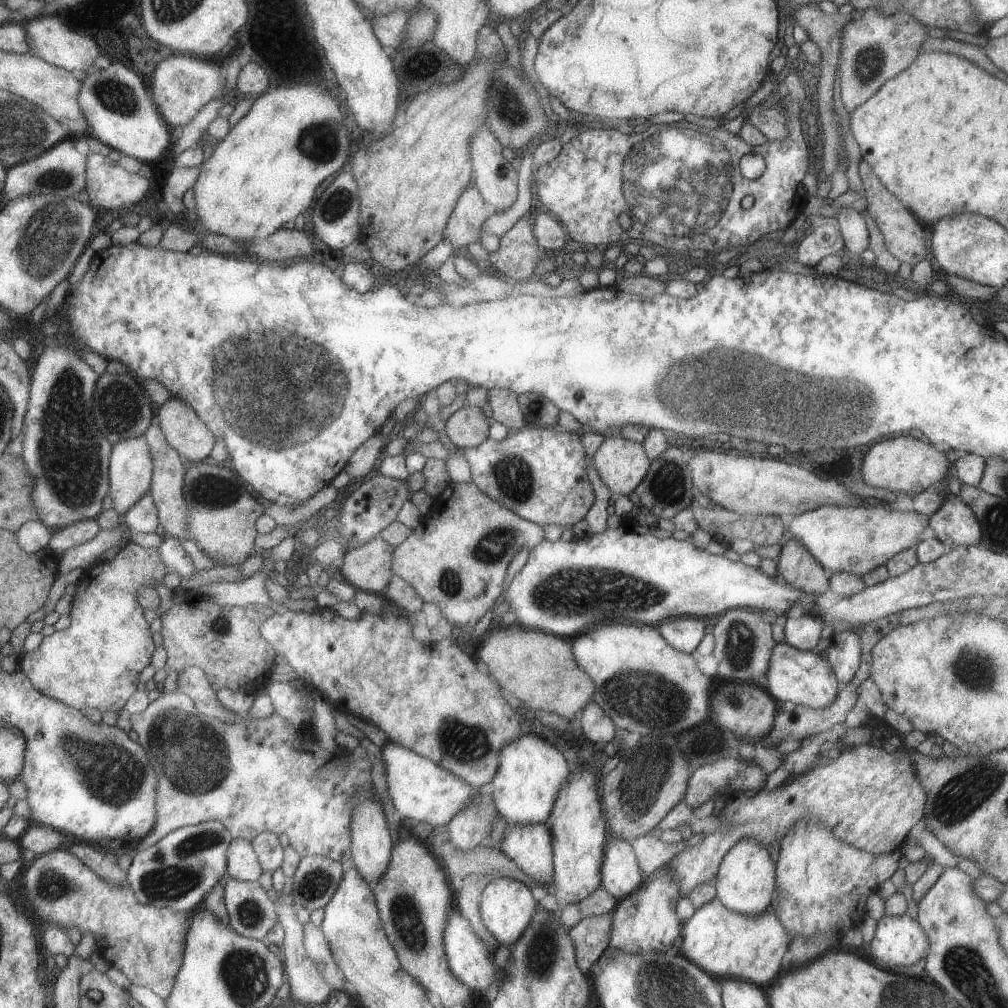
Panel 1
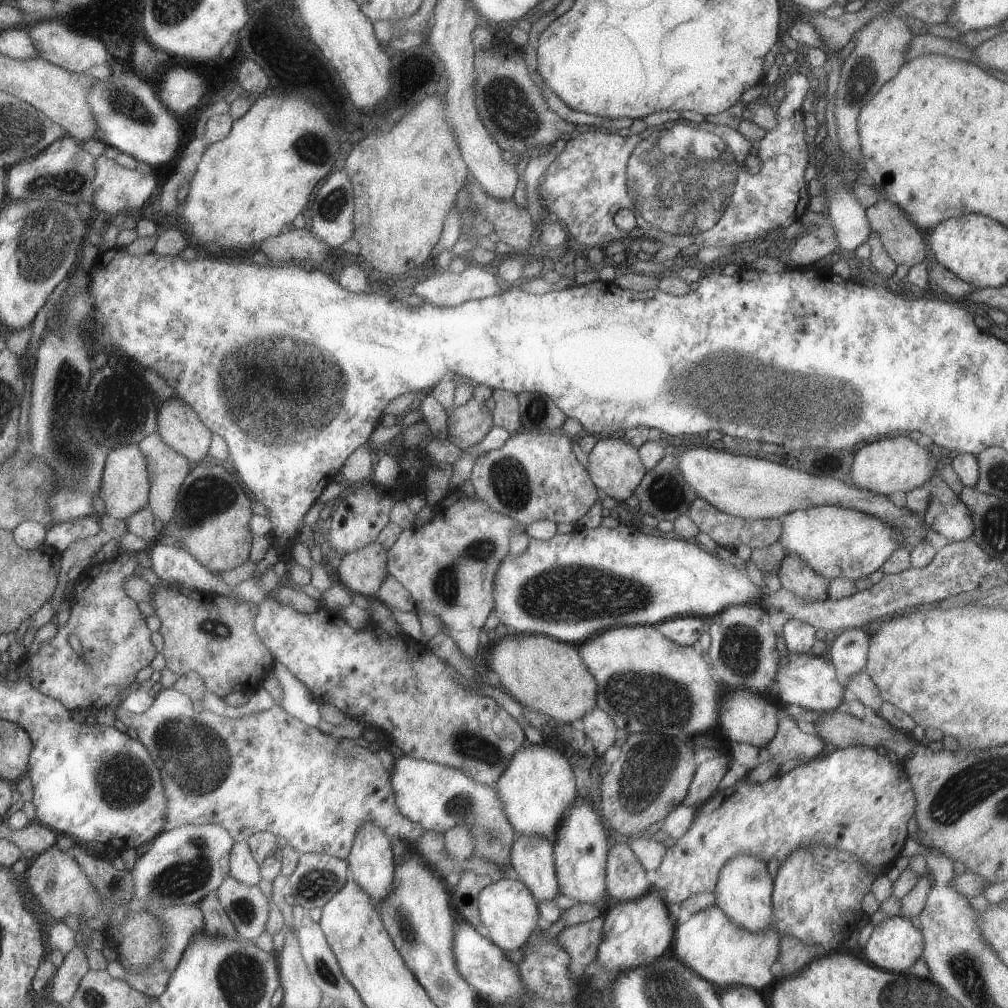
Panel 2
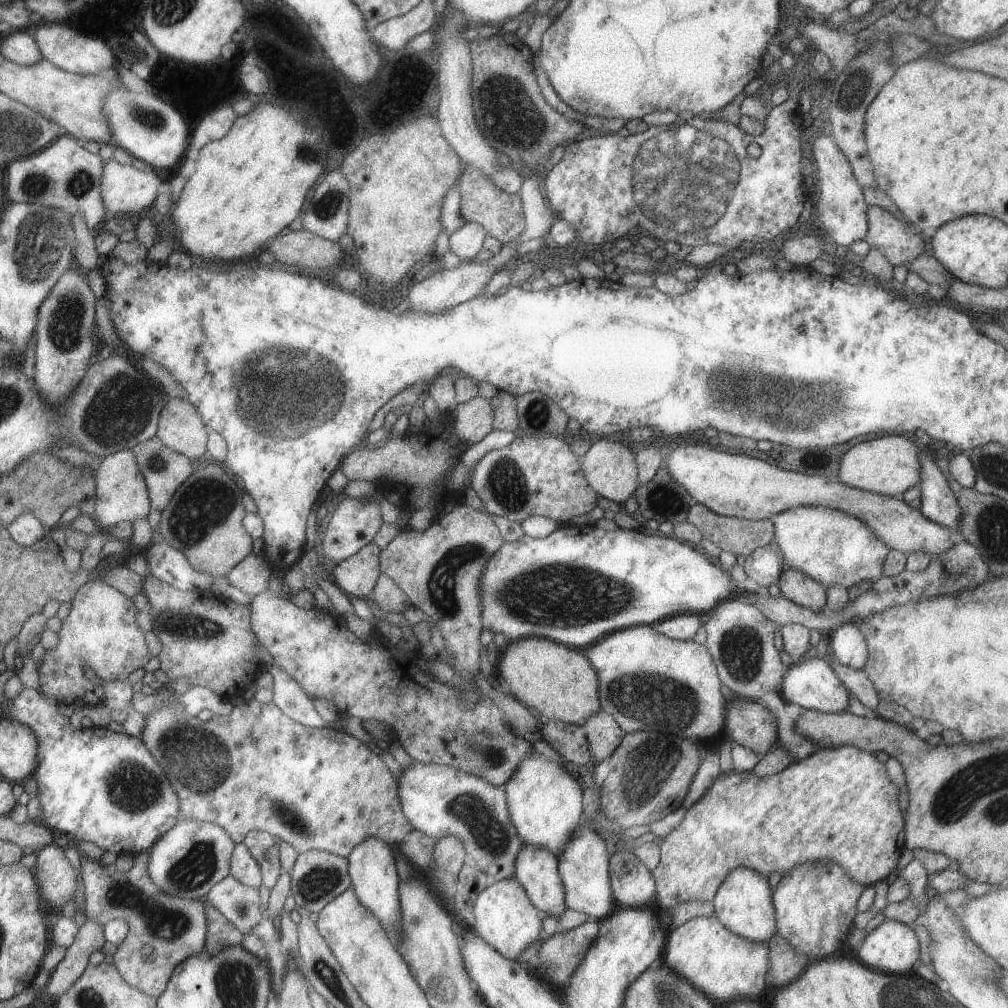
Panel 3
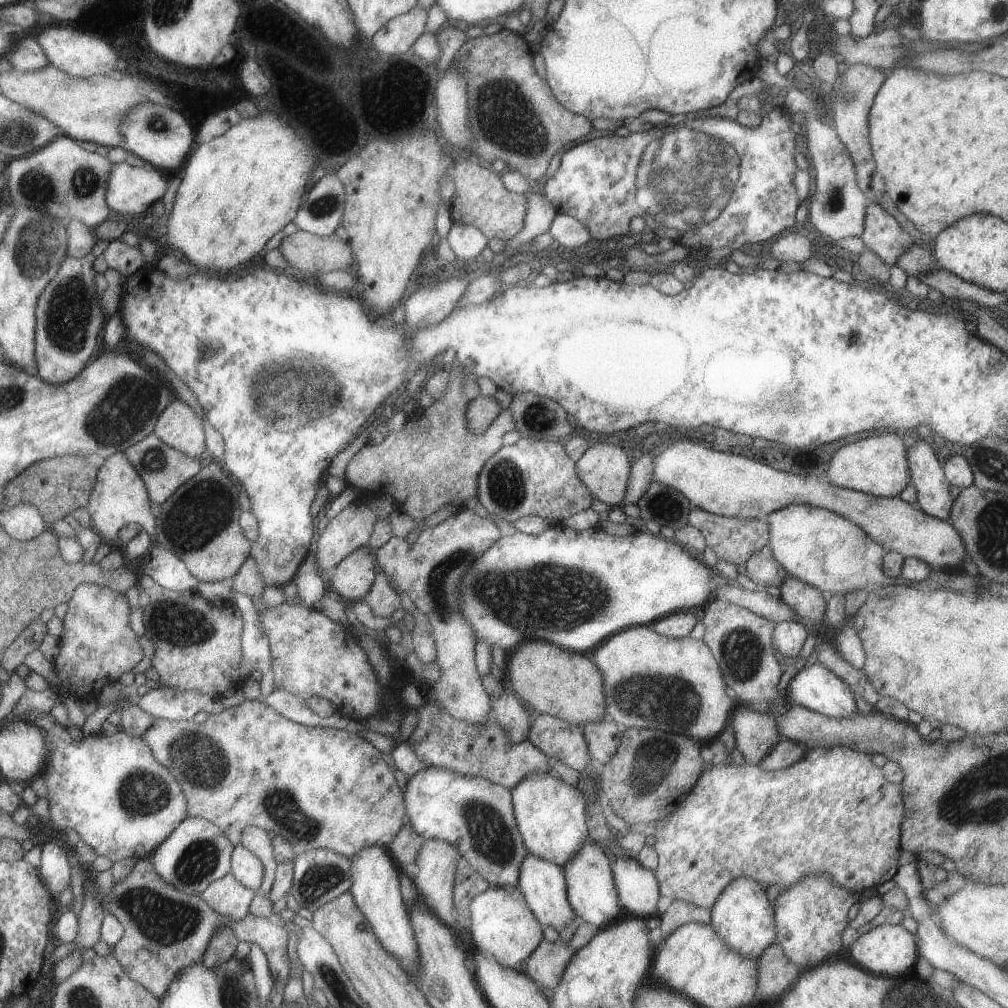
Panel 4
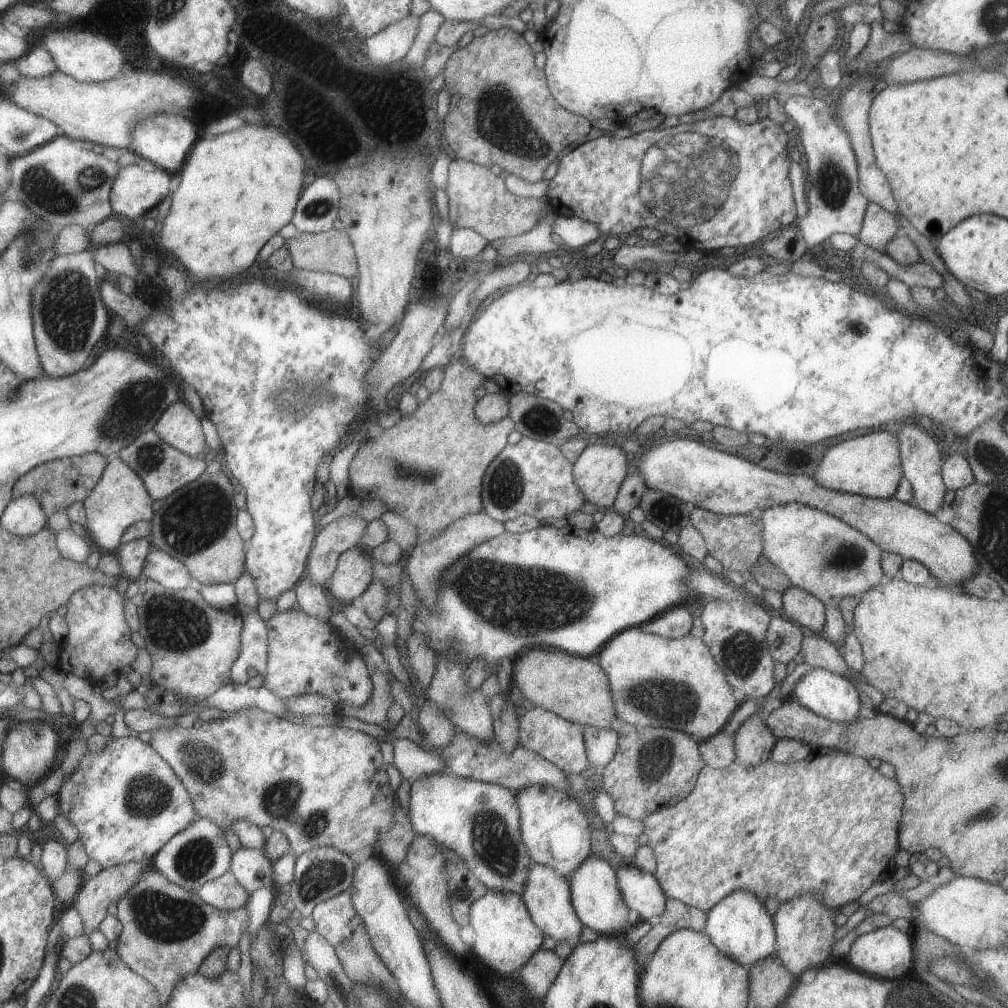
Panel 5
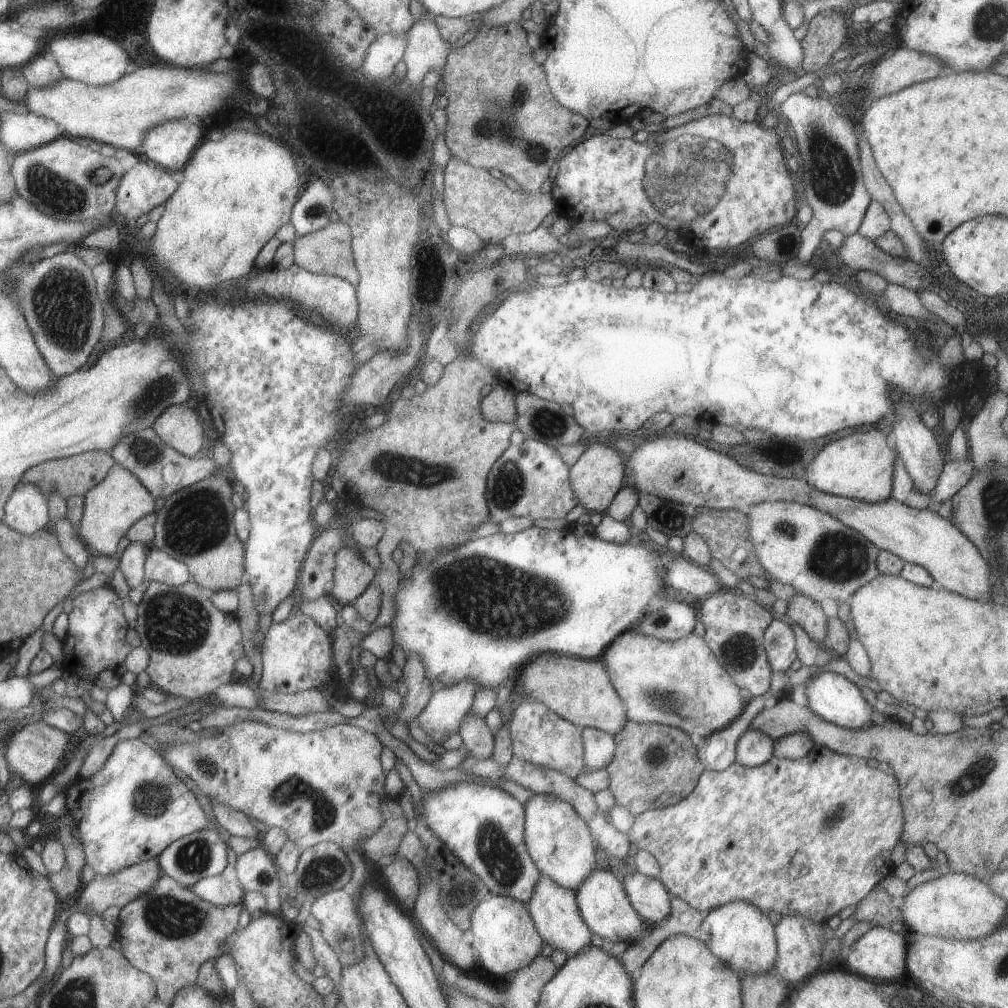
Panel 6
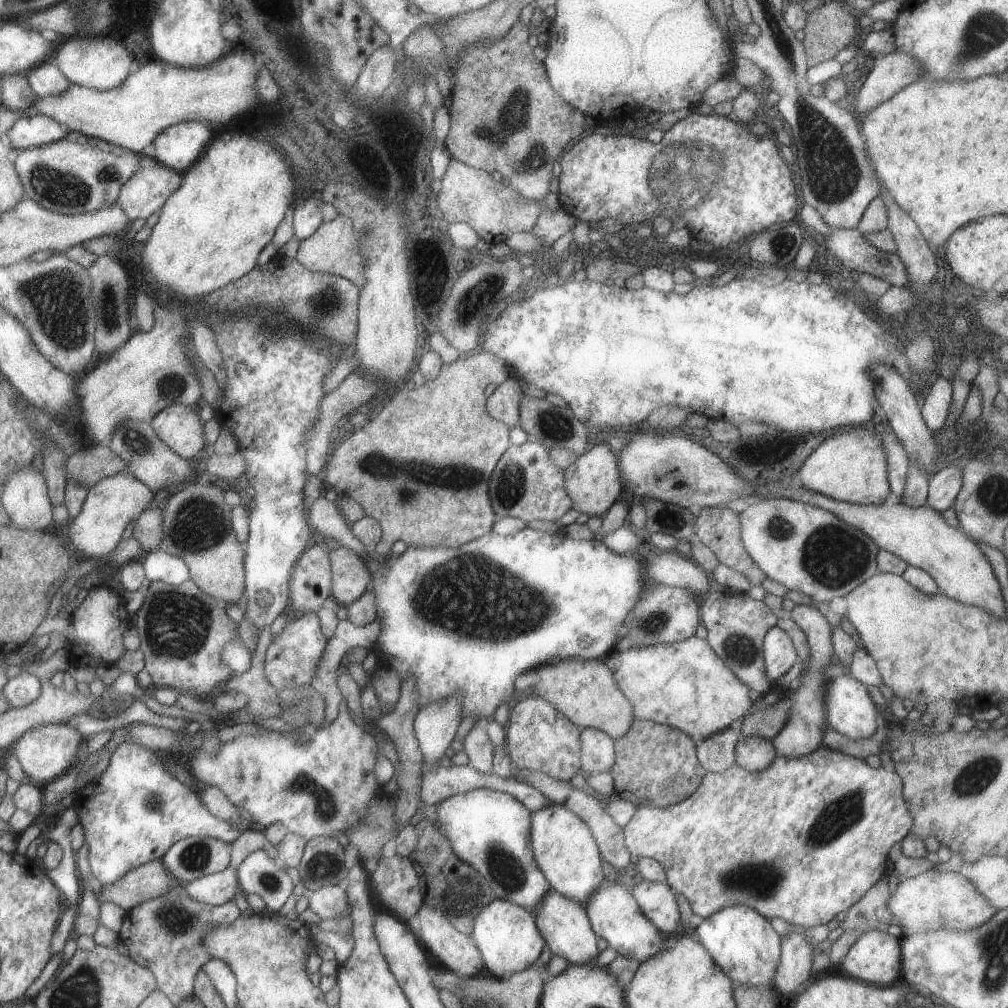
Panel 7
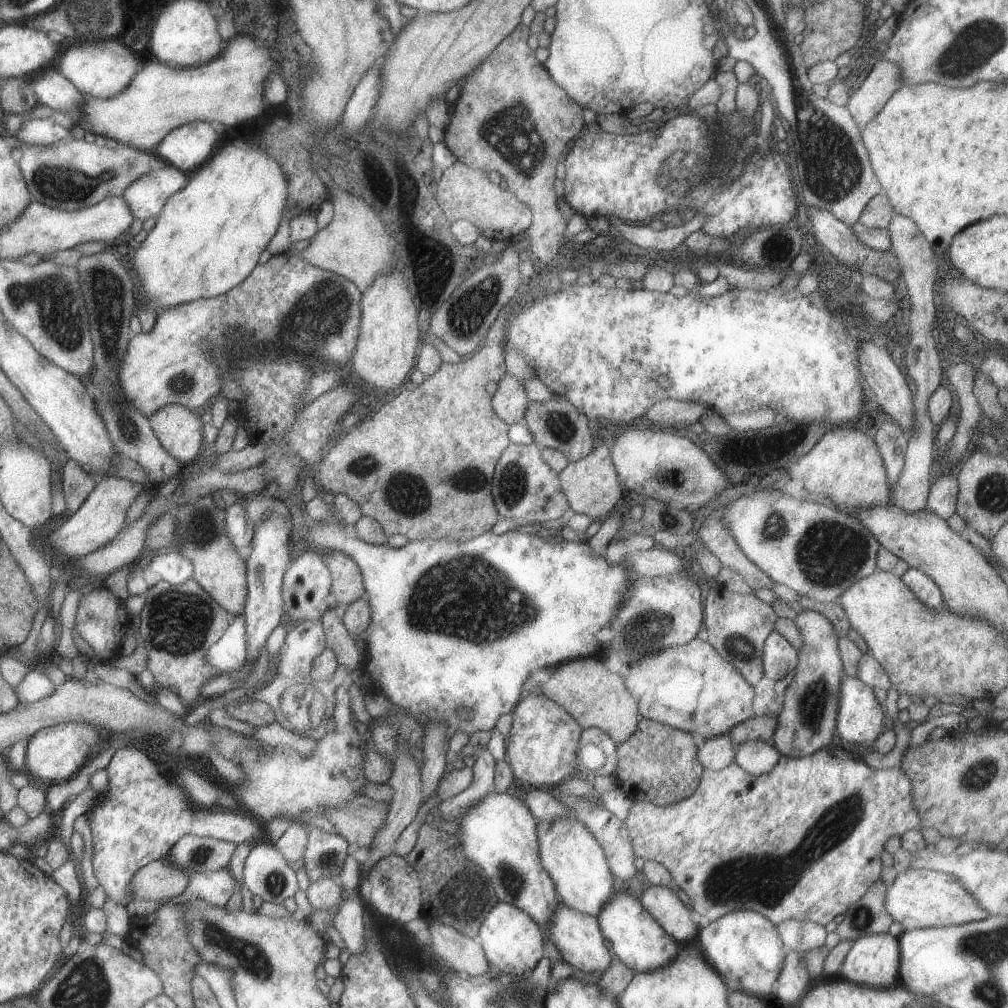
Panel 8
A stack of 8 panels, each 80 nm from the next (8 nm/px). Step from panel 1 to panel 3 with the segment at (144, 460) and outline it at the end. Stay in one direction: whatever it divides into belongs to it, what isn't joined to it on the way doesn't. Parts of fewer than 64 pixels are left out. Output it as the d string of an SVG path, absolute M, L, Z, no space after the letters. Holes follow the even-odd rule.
M132 449L117 451L103 457L94 472L94 481L96 503L91 516L102 532L106 532L108 526L118 522L131 523L136 518L146 518L150 509L148 490Z

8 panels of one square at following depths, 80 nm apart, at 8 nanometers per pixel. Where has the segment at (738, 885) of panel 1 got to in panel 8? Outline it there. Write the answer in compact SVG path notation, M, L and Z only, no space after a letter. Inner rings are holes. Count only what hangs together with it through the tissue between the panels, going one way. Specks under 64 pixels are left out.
M749 909L726 912L723 916L709 921L704 928L699 928L696 938L699 940L705 960L726 980L730 987L757 995L763 999L771 1000L772 986L783 966L786 948L779 938L775 925L764 916Z

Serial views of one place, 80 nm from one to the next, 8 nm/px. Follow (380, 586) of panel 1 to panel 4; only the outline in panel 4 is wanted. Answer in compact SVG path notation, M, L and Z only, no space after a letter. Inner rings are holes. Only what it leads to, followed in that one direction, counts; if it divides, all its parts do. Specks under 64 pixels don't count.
M368 544L356 548L333 569L331 586L334 596L345 602L363 600L378 570L373 548Z

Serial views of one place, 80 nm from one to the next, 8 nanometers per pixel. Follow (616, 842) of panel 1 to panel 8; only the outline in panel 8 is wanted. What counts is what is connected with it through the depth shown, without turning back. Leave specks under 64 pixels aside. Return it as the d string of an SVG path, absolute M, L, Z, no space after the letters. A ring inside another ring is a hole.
M649 885L649 887L643 890L642 895L639 896L639 902L641 902L642 907L649 913L649 916L670 937L673 937L678 944L686 944L692 942L693 939L695 940L699 927L689 919L691 908L686 907L680 898L677 898L674 891L673 886Z

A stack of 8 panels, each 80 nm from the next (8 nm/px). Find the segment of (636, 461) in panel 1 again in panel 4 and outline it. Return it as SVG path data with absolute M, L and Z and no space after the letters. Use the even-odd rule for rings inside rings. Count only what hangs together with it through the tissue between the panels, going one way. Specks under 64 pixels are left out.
M595 443L587 447L575 468L592 497L614 509L623 505L631 462L632 457L618 445Z

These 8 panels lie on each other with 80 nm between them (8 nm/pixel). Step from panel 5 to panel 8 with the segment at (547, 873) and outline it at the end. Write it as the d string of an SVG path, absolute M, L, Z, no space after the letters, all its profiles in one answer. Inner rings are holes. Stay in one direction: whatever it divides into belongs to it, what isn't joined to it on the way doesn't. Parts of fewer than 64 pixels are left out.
M559 901L548 918L548 940L556 948L560 960L567 962L573 970L590 974L603 972L609 965L612 952L603 946L603 935L594 916L577 912Z

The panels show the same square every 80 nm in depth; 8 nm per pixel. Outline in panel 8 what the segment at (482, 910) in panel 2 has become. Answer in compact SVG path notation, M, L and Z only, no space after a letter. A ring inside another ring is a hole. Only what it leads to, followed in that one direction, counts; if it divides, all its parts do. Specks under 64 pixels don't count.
M498 900L479 925L475 940L481 945L492 972L511 974L513 978L531 971L543 956L543 935L540 926L526 912Z

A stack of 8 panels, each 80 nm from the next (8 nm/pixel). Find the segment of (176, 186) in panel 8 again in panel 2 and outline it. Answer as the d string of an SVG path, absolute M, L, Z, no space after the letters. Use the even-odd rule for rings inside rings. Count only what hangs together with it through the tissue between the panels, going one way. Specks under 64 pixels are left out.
M100 155L93 159L94 175L91 183L92 206L94 213L110 212L118 213L119 211L127 212L128 208L139 208L143 206L155 186L155 178L150 175L141 174L135 169L127 169L121 166L113 159L108 159L104 155Z

